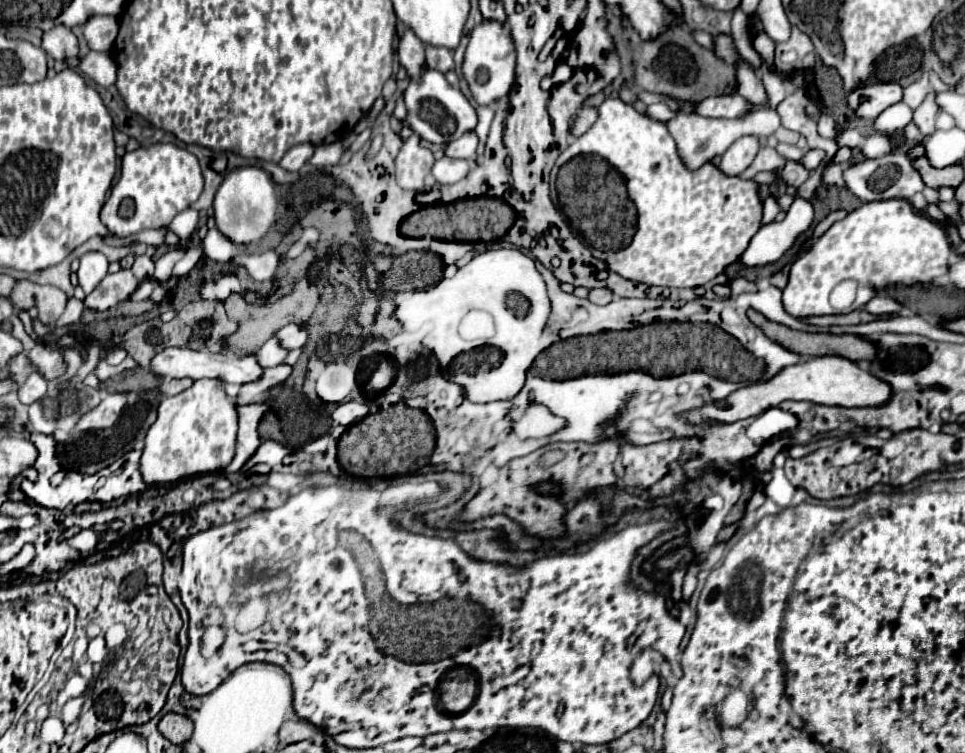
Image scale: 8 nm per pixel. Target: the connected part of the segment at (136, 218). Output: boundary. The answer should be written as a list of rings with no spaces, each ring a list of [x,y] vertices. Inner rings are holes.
[[[153,143],[139,147],[131,153],[125,153],[121,163],[121,177],[113,185],[109,199],[101,209],[101,223],[119,239],[135,235],[143,229],[157,229],[171,223],[171,219],[193,205],[203,191],[203,173],[197,157],[187,149],[181,149],[173,143]],[[125,197],[135,201],[135,215],[123,219],[117,215],[117,209]]]

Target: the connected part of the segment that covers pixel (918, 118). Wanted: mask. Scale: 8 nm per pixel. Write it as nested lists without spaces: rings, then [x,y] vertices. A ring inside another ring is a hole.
[[[929,93],[927,99],[913,111],[913,125],[919,127],[921,135],[931,135],[935,131],[935,117],[937,117],[937,103],[935,93]]]

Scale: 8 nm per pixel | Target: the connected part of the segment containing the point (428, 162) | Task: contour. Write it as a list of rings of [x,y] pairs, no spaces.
[[[411,135],[403,143],[395,161],[395,175],[397,175],[399,187],[415,193],[423,189],[423,179],[435,163],[433,153],[427,147],[421,147],[419,141],[421,139],[417,135]]]

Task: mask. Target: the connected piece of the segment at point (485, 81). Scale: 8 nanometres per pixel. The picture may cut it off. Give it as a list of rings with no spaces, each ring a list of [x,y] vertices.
[[[483,21],[471,31],[461,69],[463,77],[467,79],[469,91],[479,105],[491,105],[493,101],[499,101],[509,93],[515,79],[515,45],[501,23]]]

